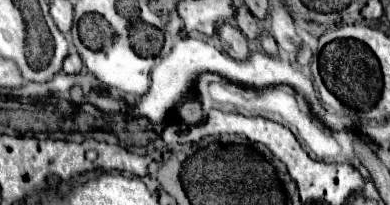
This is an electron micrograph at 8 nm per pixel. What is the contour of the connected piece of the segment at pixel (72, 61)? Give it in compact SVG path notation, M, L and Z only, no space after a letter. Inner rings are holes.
M73 53L73 55L69 55L67 59L65 59L65 63L63 63L63 71L67 73L67 75L73 75L73 73L79 73L81 71L81 59L79 59L79 55L77 53Z

